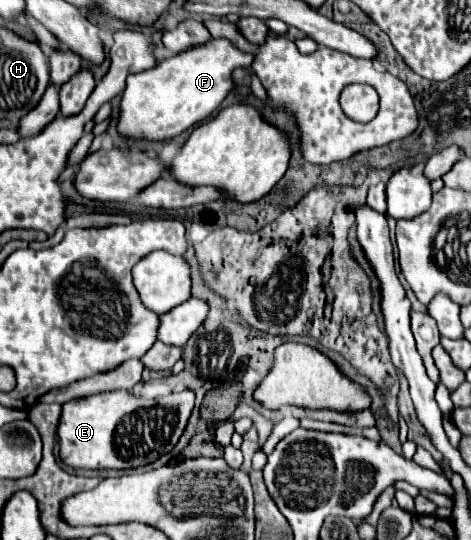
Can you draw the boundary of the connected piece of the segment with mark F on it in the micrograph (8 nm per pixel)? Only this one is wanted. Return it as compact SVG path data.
M212 39L206 45L160 61L154 69L130 75L120 97L120 113L116 123L118 135L122 139L144 141L170 141L178 137L186 129L210 117L210 113L234 87L232 71L236 67L252 65L252 61L252 53L238 51L226 39Z

